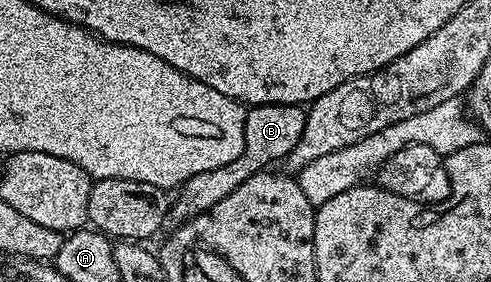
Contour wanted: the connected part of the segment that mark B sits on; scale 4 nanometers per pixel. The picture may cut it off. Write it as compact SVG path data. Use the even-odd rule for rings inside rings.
M265 104L264 106L252 106L247 110L247 119L243 129L243 155L237 161L231 161L221 168L209 169L207 172L199 172L196 176L183 182L174 197L171 214L184 222L198 214L203 214L213 205L220 203L225 196L233 192L249 176L260 173L270 162L286 159L289 152L301 140L301 132L305 132L305 120L307 111L302 105L290 106L289 104Z

